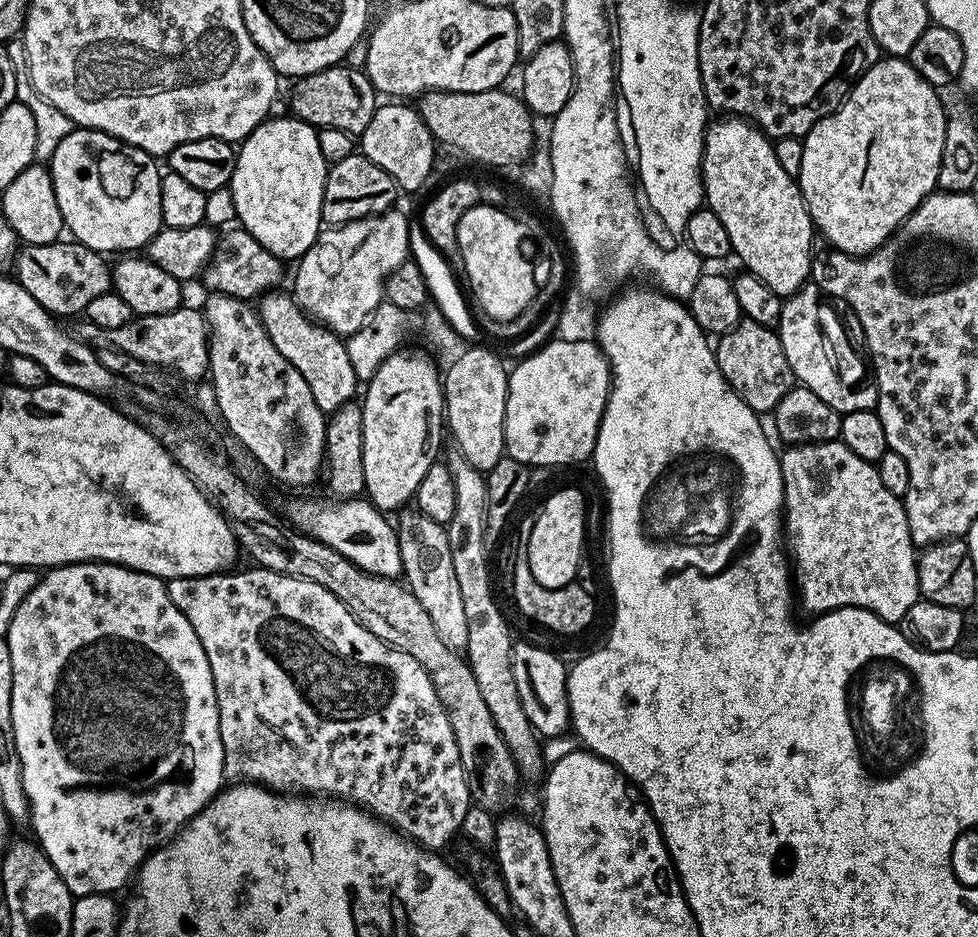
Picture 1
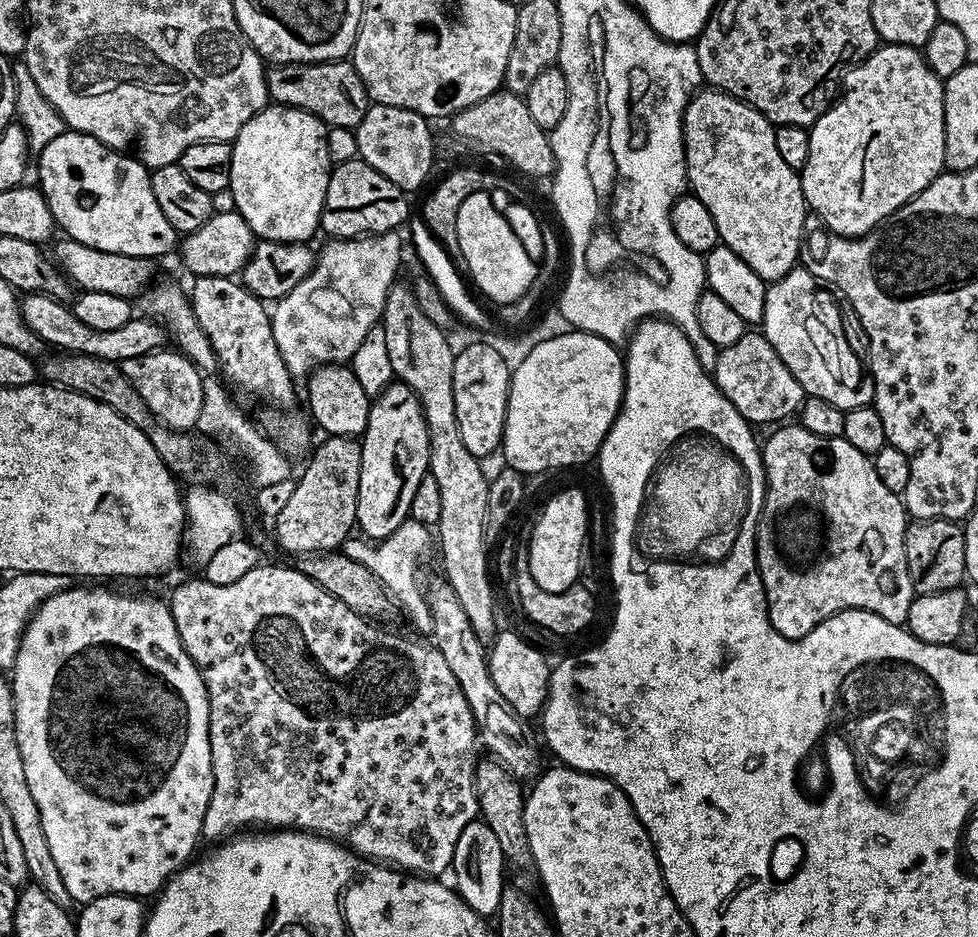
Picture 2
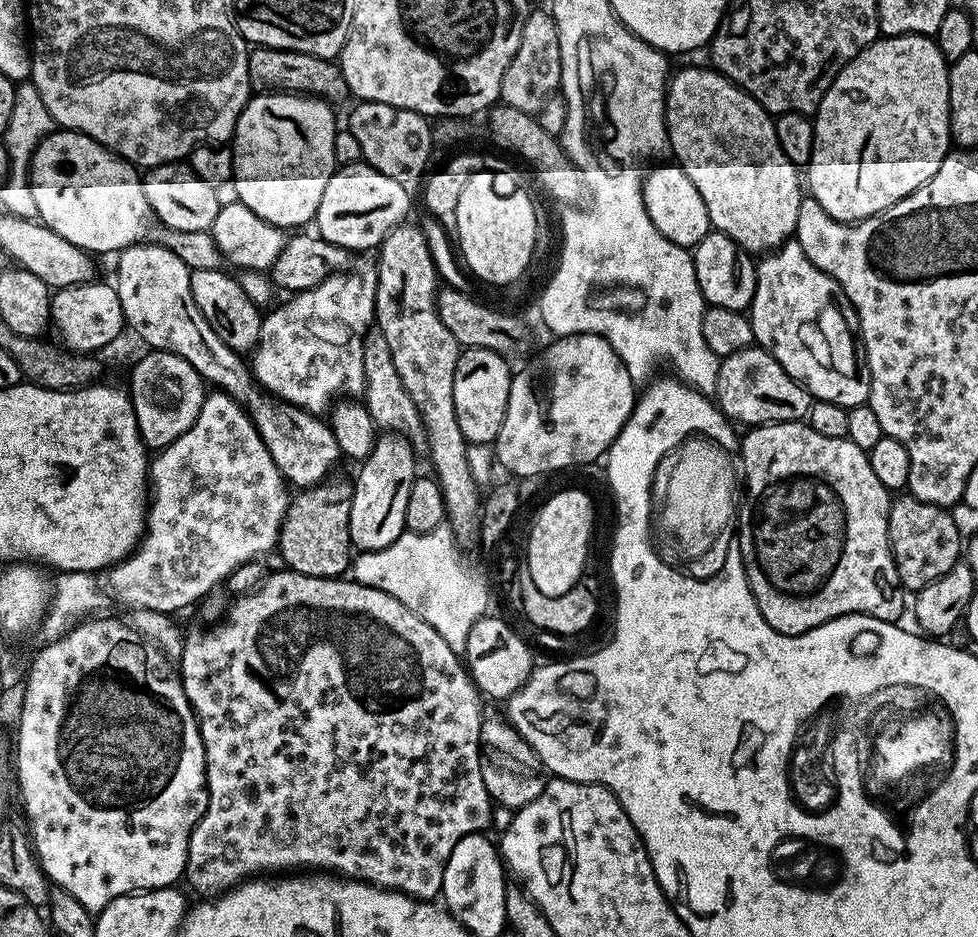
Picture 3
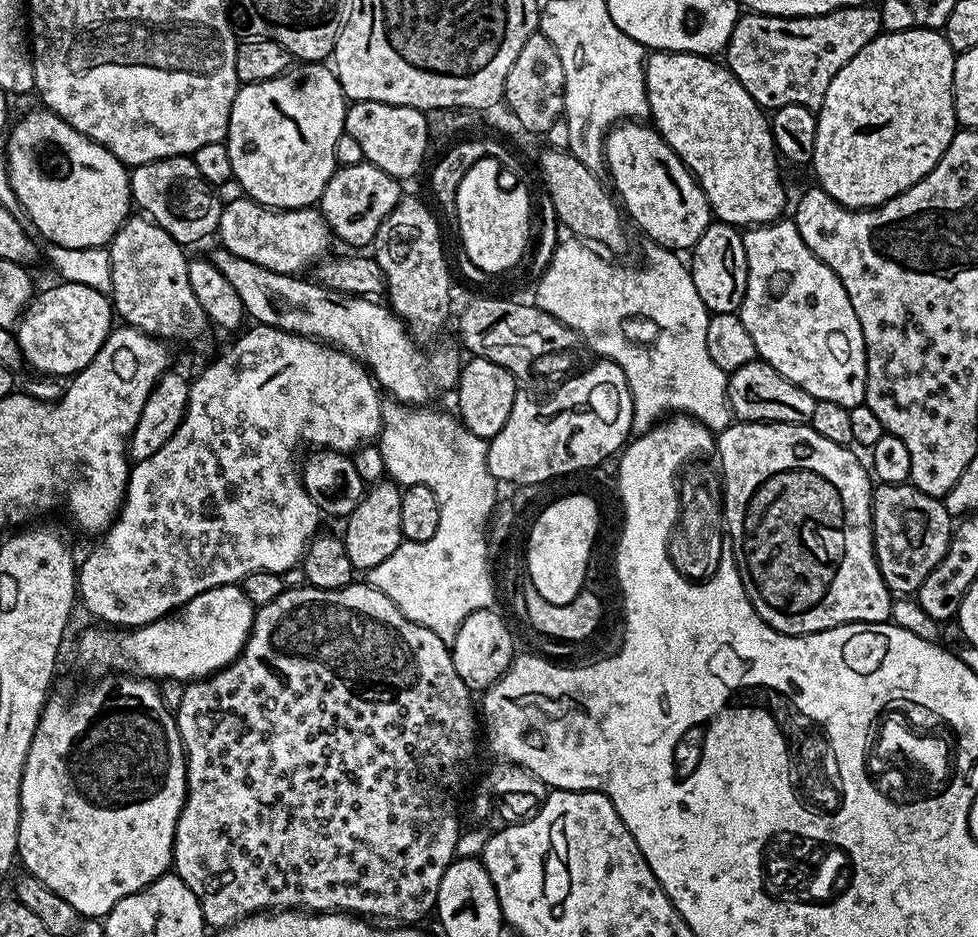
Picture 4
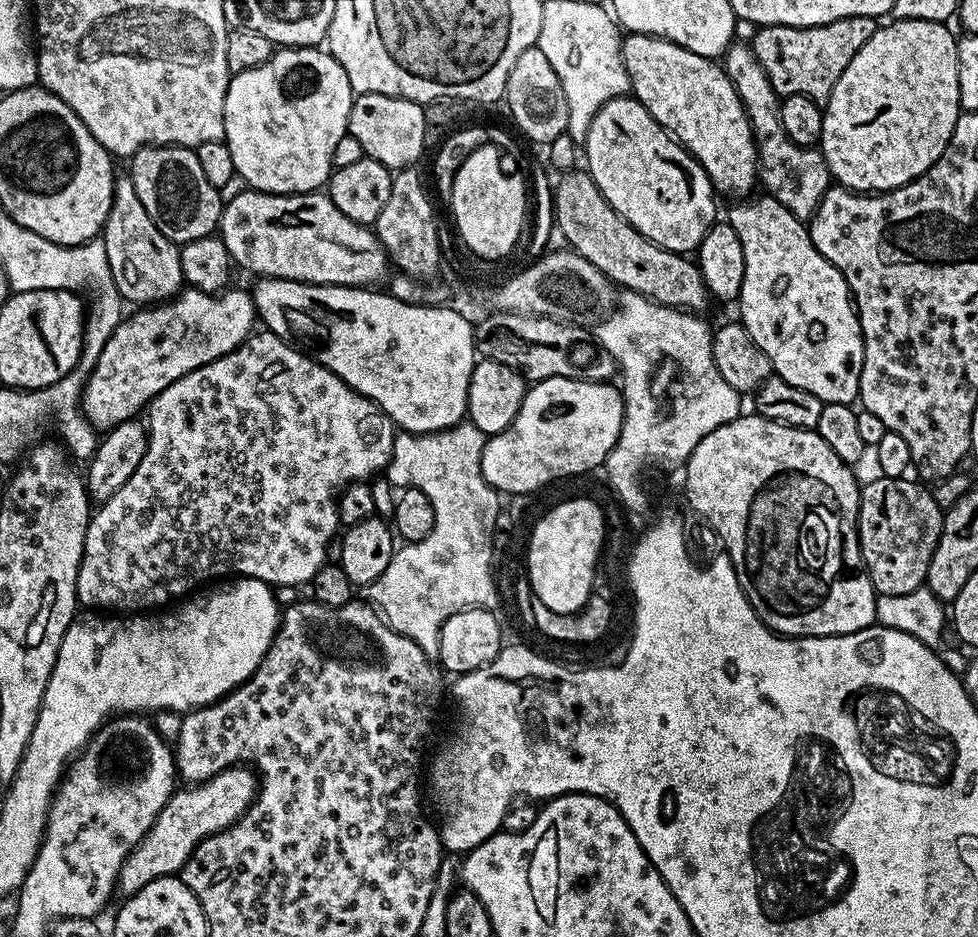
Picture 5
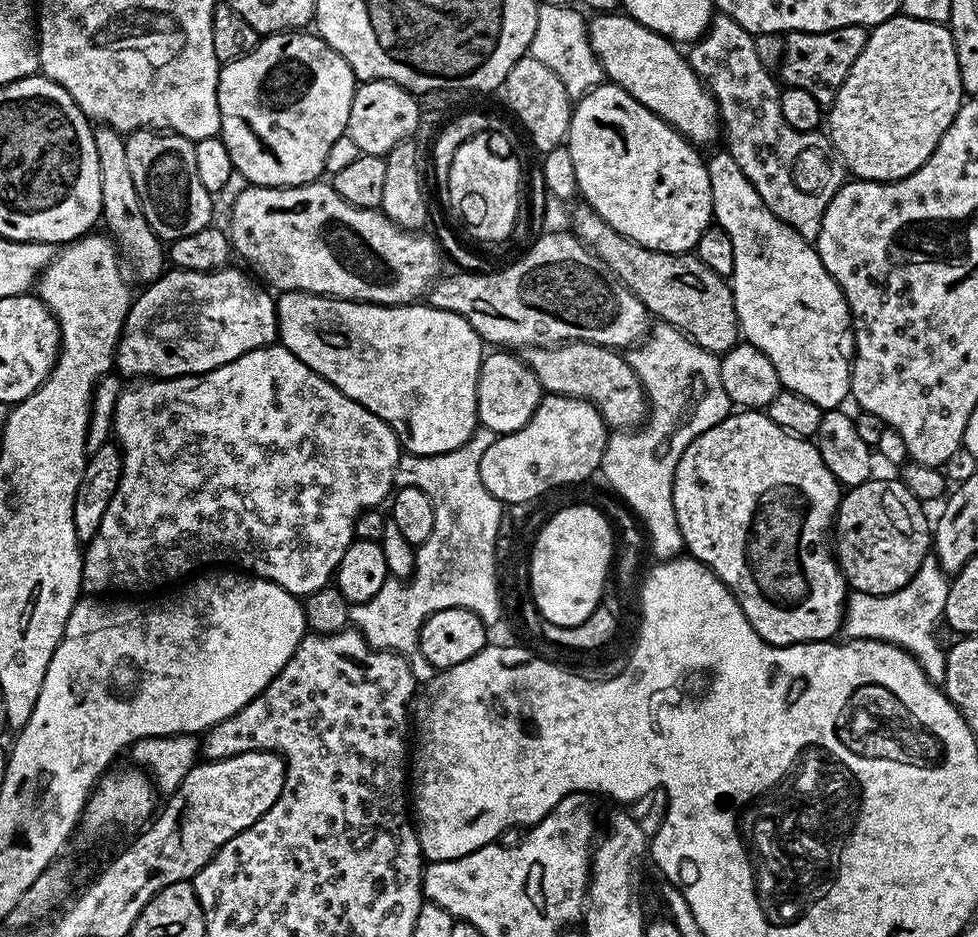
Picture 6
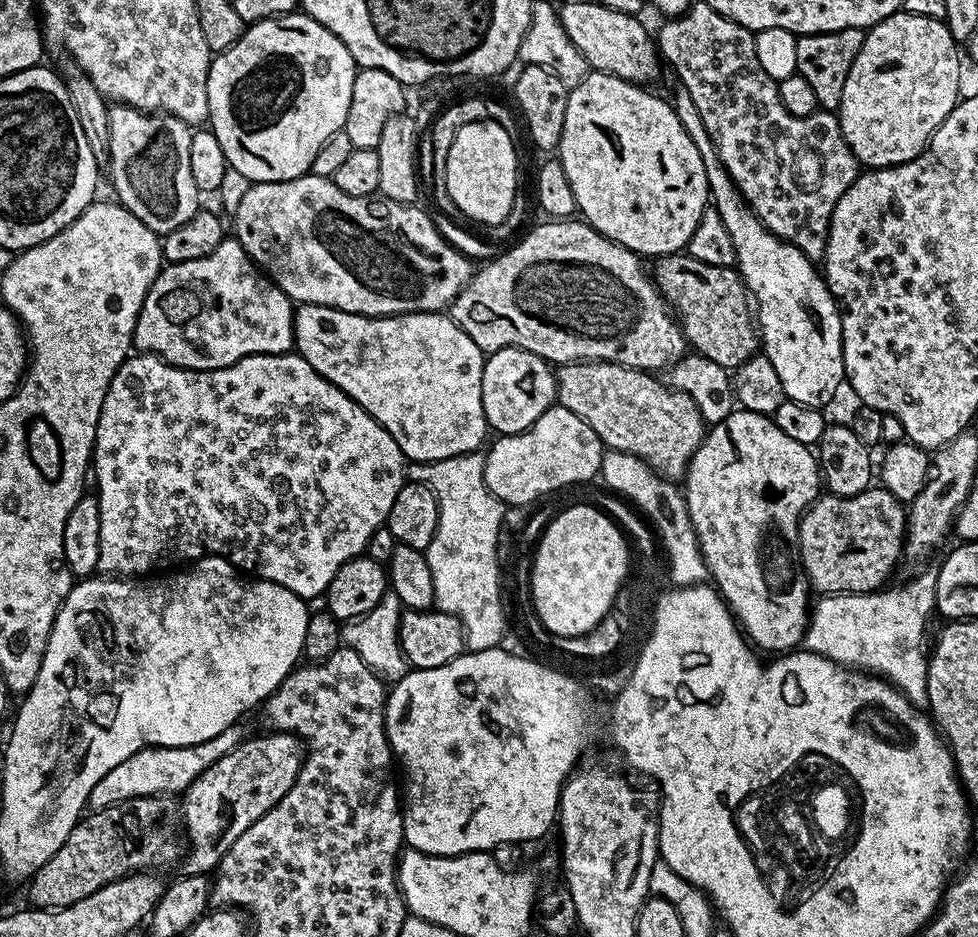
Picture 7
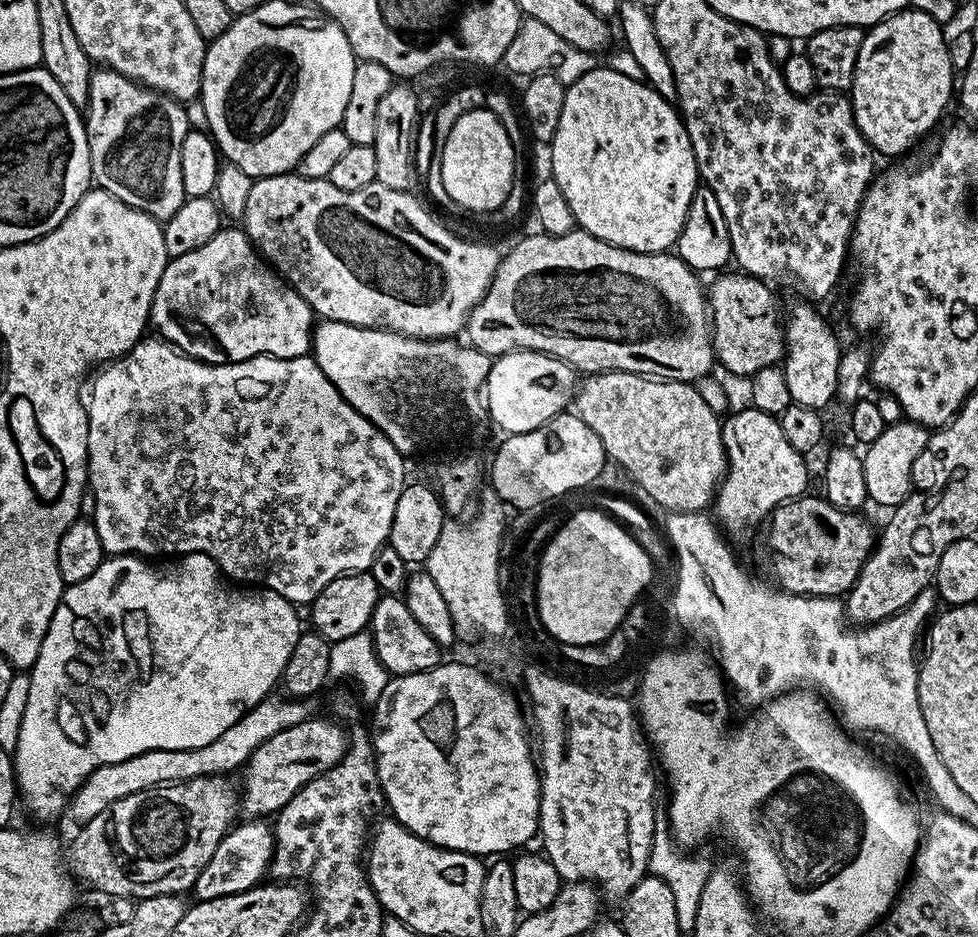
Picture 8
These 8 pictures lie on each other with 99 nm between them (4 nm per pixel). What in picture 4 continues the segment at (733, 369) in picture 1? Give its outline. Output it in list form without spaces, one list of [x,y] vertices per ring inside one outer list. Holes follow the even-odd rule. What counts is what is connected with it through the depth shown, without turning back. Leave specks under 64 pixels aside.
[[[759,358],[746,362],[728,377],[728,407],[740,422],[762,424],[811,424],[816,399],[802,390],[790,378],[782,378],[774,366]]]

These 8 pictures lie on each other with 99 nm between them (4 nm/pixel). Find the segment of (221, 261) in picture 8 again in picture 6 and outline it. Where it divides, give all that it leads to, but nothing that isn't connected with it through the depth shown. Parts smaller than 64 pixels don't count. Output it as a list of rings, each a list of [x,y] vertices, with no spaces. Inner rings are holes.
[[[233,266],[217,268],[214,272],[185,272],[183,270],[168,270],[164,275],[147,285],[144,293],[133,299],[130,310],[126,314],[124,329],[120,331],[120,342],[116,345],[116,358],[114,361],[115,371],[124,376],[136,376],[132,378],[167,378],[170,376],[198,376],[201,372],[209,372],[223,364],[229,364],[255,348],[267,348],[278,336],[278,325],[276,322],[276,301],[273,293],[267,287],[252,285],[253,277],[247,271],[239,272]]]

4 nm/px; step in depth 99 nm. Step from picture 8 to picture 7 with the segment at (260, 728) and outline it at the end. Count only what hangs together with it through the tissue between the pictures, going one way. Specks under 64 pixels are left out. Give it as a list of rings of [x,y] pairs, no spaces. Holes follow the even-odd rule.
[[[233,726],[222,730],[222,734],[214,734],[214,738],[198,742],[194,746],[139,748],[137,752],[130,754],[130,758],[126,758],[126,762],[118,762],[118,766],[114,766],[114,770],[110,770],[110,774],[106,774],[106,778],[102,778],[102,782],[98,782],[94,790],[90,790],[88,808],[92,810],[109,808],[139,796],[175,797],[177,794],[183,794],[207,768],[218,762],[218,758],[230,754],[230,750],[238,747],[245,736],[246,733],[240,726]]]

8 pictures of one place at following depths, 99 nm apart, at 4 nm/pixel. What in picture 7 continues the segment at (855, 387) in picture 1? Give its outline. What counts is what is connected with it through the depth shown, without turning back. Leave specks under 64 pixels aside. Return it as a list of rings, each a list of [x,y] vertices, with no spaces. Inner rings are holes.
[[[680,86],[670,103],[678,114],[678,122],[682,122],[686,134],[690,134],[690,142],[694,142],[698,154],[702,154],[711,207],[716,209],[729,231],[736,248],[735,267],[744,279],[744,287],[754,297],[754,316],[758,321],[758,340],[763,355],[774,365],[787,399],[823,409],[824,404],[835,398],[840,384],[842,388],[845,383],[840,310],[832,291],[813,260],[806,258],[798,246],[775,236],[754,215],[722,166],[710,134],[706,134],[706,126],[702,126],[702,114],[698,114],[694,98]]]

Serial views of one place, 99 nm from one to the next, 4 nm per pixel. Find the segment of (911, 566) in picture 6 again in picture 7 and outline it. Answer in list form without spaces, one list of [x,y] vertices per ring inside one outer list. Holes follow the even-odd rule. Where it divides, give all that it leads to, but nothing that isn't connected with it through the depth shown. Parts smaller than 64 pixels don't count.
[[[873,486],[865,490],[862,494],[853,496],[834,496],[831,494],[821,494],[809,506],[800,518],[800,526],[796,529],[795,547],[798,549],[798,559],[800,567],[803,568],[805,576],[808,578],[809,585],[813,589],[817,588],[820,594],[839,594],[841,592],[874,592],[883,589],[889,583],[892,571],[896,568],[896,563],[901,563],[904,554],[904,537],[906,535],[906,508],[901,501],[894,498],[882,486]]]

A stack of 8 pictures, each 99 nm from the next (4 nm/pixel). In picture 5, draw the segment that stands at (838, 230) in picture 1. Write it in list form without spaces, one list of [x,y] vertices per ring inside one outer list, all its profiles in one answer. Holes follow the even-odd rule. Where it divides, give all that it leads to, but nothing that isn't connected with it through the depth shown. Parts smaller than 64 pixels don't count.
[[[896,20],[885,26],[877,27],[876,33],[868,39],[866,46],[850,58],[850,66],[842,70],[842,78],[834,86],[834,90],[829,94],[822,111],[822,134],[820,135],[819,149],[820,153],[826,158],[829,177],[839,187],[849,188],[851,192],[862,192],[865,194],[875,194],[877,192],[892,192],[895,188],[901,188],[903,184],[908,184],[912,180],[922,175],[946,150],[950,138],[954,134],[954,126],[958,118],[962,115],[960,99],[958,98],[958,50],[956,49],[957,37],[952,36],[947,23],[926,22],[925,20]]]

